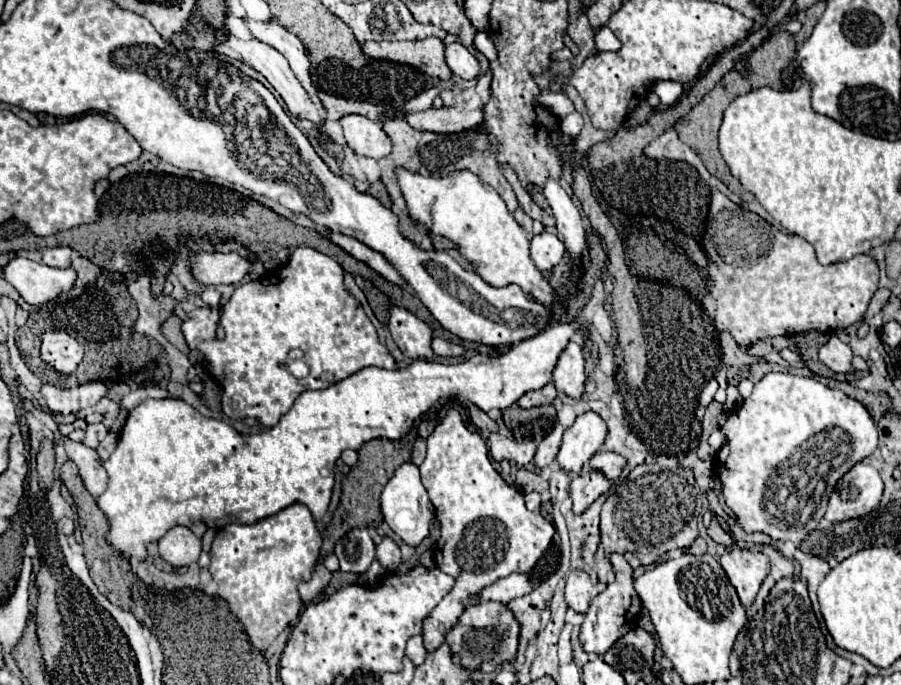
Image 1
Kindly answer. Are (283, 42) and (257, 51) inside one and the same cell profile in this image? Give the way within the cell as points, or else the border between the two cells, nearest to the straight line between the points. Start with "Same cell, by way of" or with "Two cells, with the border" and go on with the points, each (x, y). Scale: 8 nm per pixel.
Two cells, with the border (253, 37), (280, 52), (288, 60), (292, 72), (294, 72), (300, 84), (304, 87), (304, 90), (308, 92), (312, 102), (321, 105)

